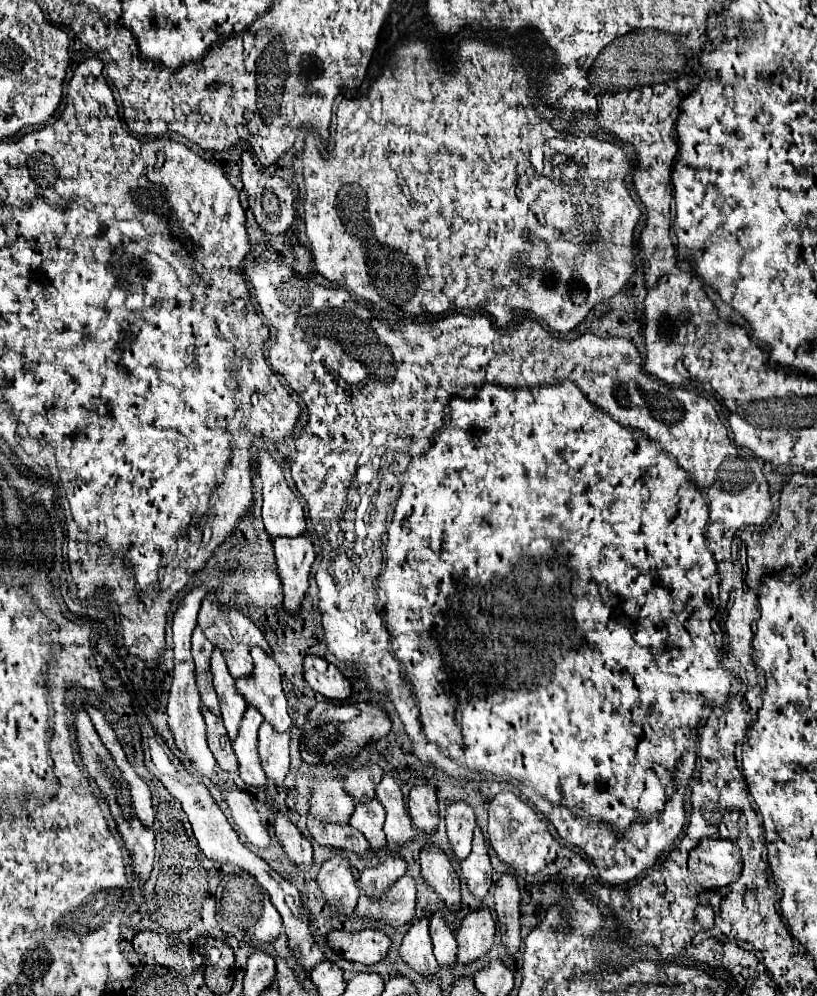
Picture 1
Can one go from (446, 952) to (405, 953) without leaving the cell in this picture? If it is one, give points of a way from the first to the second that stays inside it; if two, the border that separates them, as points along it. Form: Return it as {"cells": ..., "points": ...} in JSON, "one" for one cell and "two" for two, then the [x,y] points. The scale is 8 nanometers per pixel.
{"cells":"two","points":[[431,914],[429,926],[430,937],[432,940],[434,957],[436,957],[436,961],[439,964]]}

